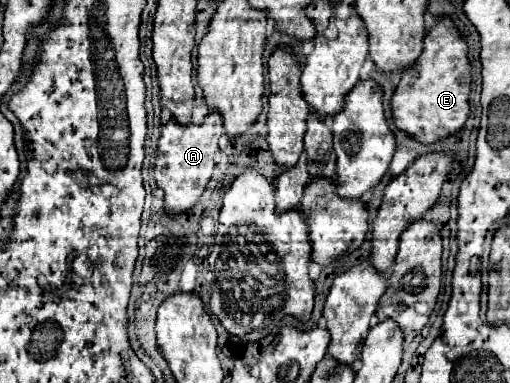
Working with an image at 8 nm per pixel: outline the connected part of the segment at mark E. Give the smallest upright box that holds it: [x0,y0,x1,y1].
[391,17,471,145]

